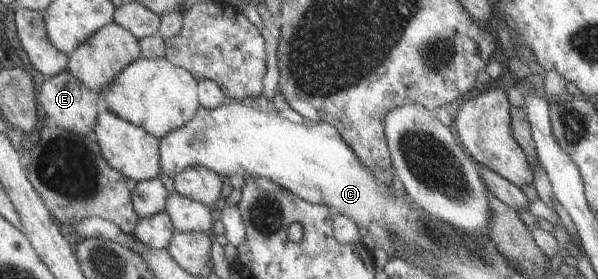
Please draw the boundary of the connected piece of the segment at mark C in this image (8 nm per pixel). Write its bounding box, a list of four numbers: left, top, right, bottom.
[159,101,439,253]

